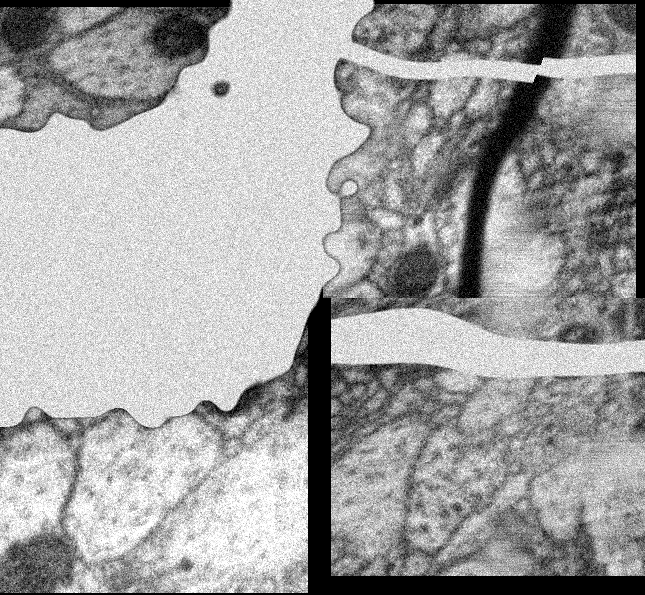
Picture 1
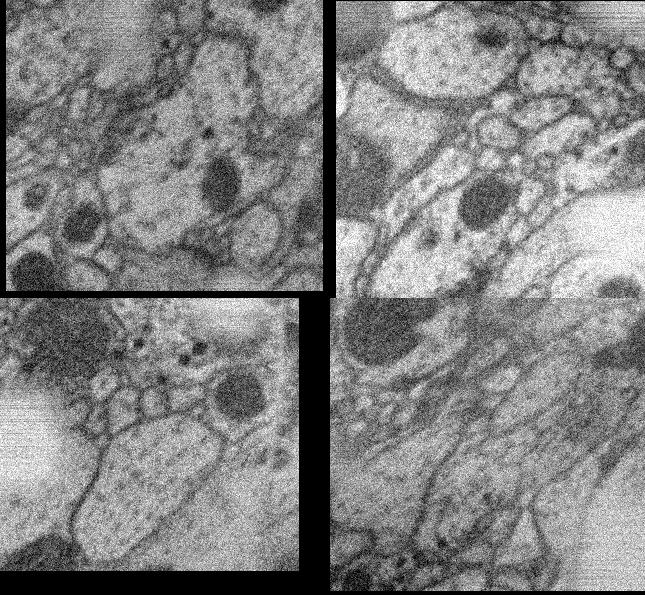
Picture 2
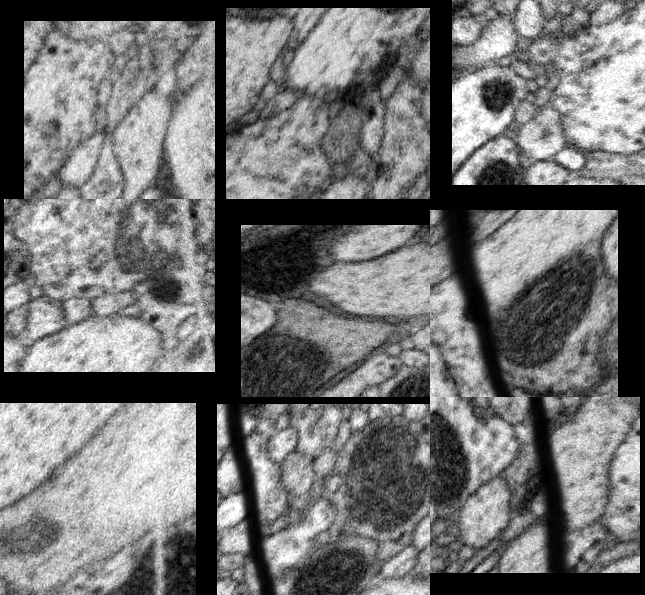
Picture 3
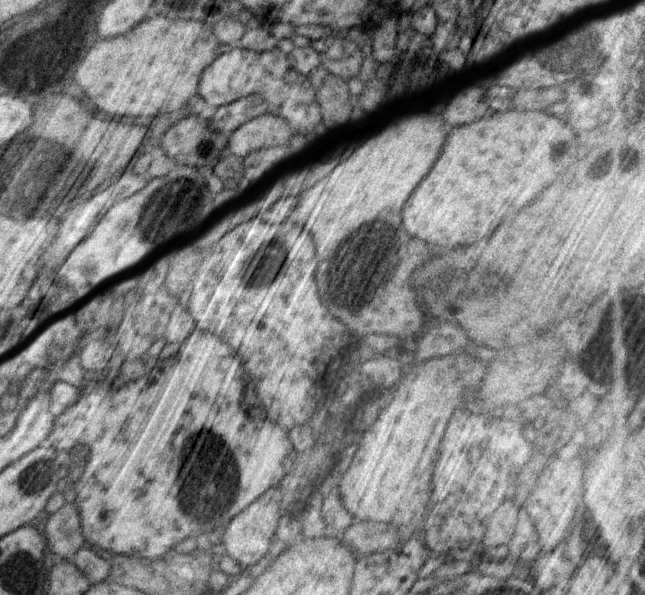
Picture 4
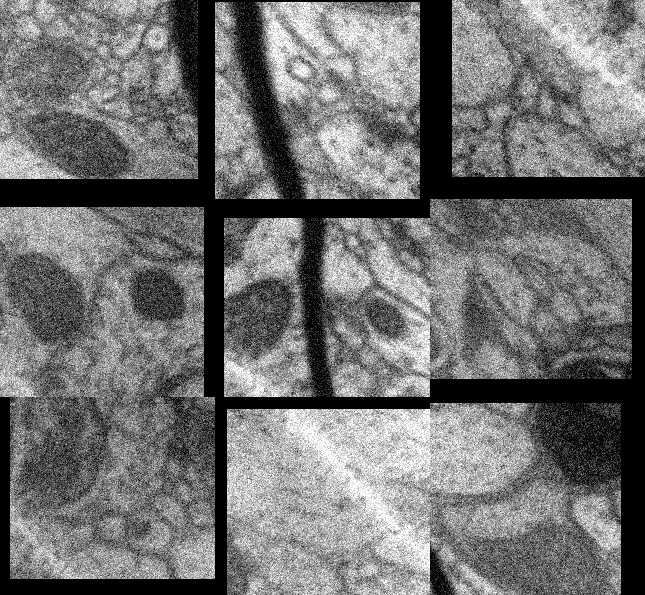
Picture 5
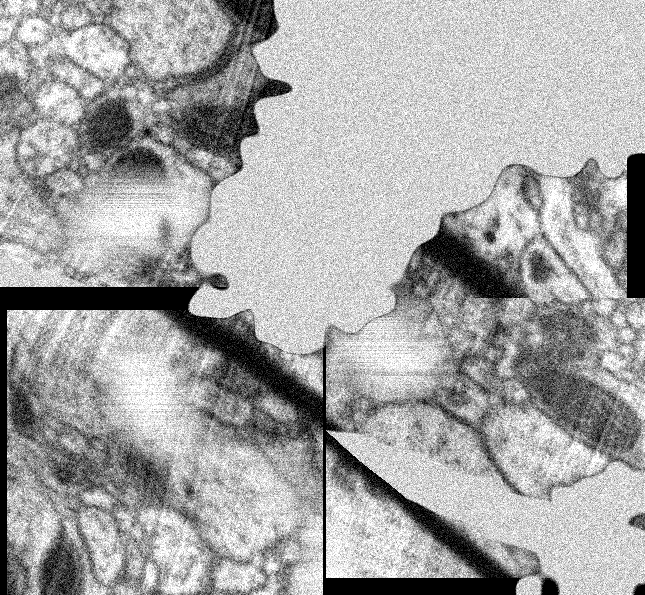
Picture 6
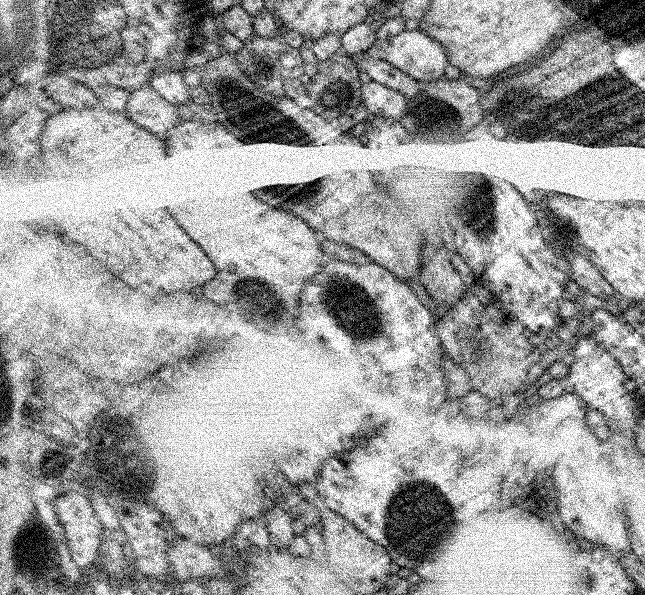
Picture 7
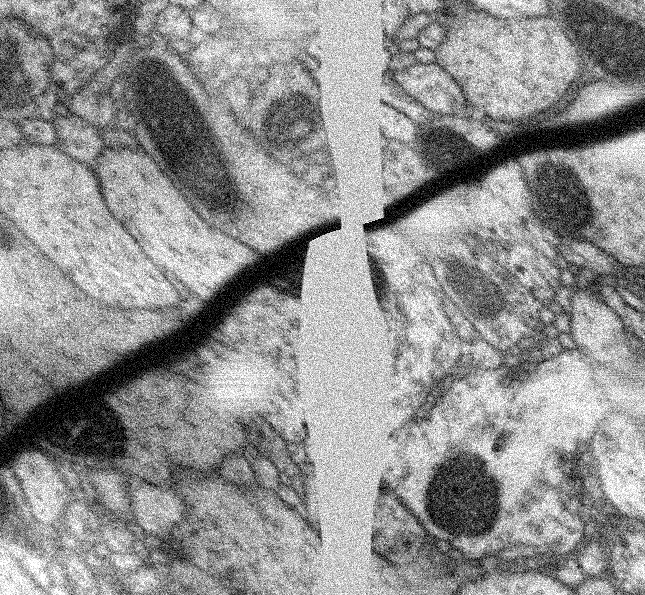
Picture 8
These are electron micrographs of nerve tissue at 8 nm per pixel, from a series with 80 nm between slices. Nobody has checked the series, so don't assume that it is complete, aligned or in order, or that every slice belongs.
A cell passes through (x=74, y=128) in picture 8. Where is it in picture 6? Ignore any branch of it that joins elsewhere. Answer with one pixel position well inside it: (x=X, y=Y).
(x=456, y=392)

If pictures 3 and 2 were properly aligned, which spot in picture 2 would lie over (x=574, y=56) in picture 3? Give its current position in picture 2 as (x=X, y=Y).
(x=115, y=136)

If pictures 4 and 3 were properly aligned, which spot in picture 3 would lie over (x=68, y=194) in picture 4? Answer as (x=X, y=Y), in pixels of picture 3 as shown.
(x=320, y=378)

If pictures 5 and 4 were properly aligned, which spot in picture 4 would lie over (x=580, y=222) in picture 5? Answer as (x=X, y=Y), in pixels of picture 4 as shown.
(x=459, y=431)

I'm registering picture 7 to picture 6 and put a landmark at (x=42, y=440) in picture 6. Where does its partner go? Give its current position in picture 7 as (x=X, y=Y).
(x=43, y=433)

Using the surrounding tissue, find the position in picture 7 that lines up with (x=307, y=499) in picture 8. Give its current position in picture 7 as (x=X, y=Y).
(x=322, y=544)

